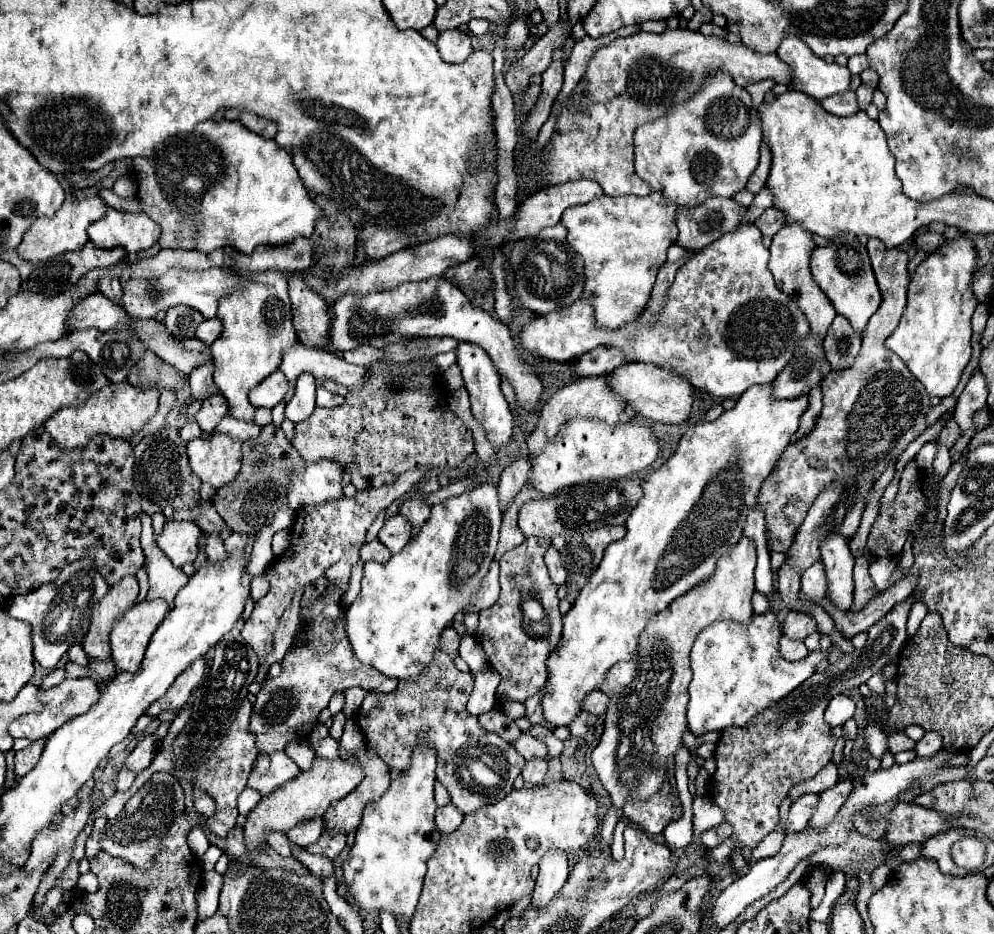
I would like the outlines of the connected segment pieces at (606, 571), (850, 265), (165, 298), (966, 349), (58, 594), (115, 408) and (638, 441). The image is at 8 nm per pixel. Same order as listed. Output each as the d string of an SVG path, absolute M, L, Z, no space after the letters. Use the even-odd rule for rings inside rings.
M768 382L768 384L760 384L760 386L752 386L750 390L746 390L736 406L732 410L724 410L722 416L714 422L698 422L694 426L690 426L686 430L686 434L680 438L678 442L678 450L654 472L650 472L648 476L644 476L644 496L640 500L640 504L632 510L632 514L628 516L626 520L626 536L622 540L616 540L612 542L606 552L604 552L604 558L598 566L598 570L592 574L592 578L588 580L588 584L580 590L576 602L572 604L572 608L568 610L568 614L564 616L564 628L562 628L562 638L560 638L560 644L556 646L556 650L552 650L552 654L548 656L548 662L546 662L546 668L548 668L548 682L544 686L544 696L542 696L542 710L544 710L544 718L554 724L554 726L568 726L574 716L578 716L582 712L582 700L586 698L586 694L590 694L592 690L598 690L600 684L604 682L606 678L606 672L620 660L632 660L636 654L638 654L638 644L640 644L640 634L642 630L646 628L648 620L652 618L652 614L664 610L672 600L676 600L678 596L686 594L690 588L698 586L700 582L706 582L714 570L716 570L716 562L720 556L728 554L728 550L732 550L732 546L744 536L744 522L746 522L746 516L748 516L748 510L754 506L756 502L756 496L760 492L760 486L762 482L768 478L768 474L774 470L776 466L776 460L780 458L780 454L784 452L784 446L790 444L790 438L792 434L798 430L798 424L800 424L800 416L806 412L808 408L808 394L800 394L796 398L786 398L786 400L778 400L774 398L772 394L774 390L774 384Z
M840 234L840 238L830 238L828 246L818 246L812 250L810 270L816 284L828 296L836 312L846 316L852 322L854 330L862 334L870 316L878 310L882 302L866 246L862 246L860 240L852 234Z
M172 268L164 276L158 276L152 280L138 278L138 280L130 280L128 284L122 284L122 288L124 288L122 306L126 308L126 312L130 316L154 318L158 314L158 310L168 310L176 304L184 304L184 306L190 306L190 308L202 312L204 318L212 318L212 316L216 316L218 300L222 296L228 296L232 290L243 288L246 282L248 282L247 278L228 274L226 270L220 270L220 268L210 268L204 272L186 272L180 268Z
M958 234L952 240L944 240L944 246L940 250L926 256L924 262L914 270L910 284L908 284L908 306L904 310L904 316L898 324L898 328L886 338L886 346L894 350L908 366L908 370L924 384L926 392L930 396L948 396L954 392L954 388L960 382L960 376L970 362L970 318L974 314L974 308L978 306L978 300L972 292L972 280L978 270L978 254L974 248L972 238L968 234Z
M80 558L70 562L54 582L48 582L24 596L10 600L8 614L16 620L24 620L32 626L34 660L46 668L54 670L60 658L72 644L80 644L90 628L92 606L108 592L108 584L100 576L92 558Z
M118 382L102 388L100 392L94 392L84 404L80 406L68 406L60 408L50 420L44 424L48 434L58 442L62 450L74 450L84 448L92 436L96 434L108 434L114 438L130 440L154 414L158 408L158 396L160 392L156 388L136 388L128 382Z
M568 420L558 436L546 444L544 452L530 460L532 468L528 480L542 494L554 494L556 490L602 482L602 480L620 480L632 476L640 470L646 470L660 454L660 444L654 438L652 430L632 422L620 422L608 426L598 420Z

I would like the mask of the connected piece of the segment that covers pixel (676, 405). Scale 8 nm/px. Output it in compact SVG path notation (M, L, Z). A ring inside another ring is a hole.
M626 362L616 366L612 372L606 374L608 386L612 386L612 392L622 396L626 404L630 404L638 414L642 414L648 420L662 422L662 424L682 424L688 420L694 404L694 388L688 382L688 378L682 378L680 374L660 368L656 364L644 364L644 362Z

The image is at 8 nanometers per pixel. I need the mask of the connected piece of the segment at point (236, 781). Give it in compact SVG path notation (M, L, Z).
M248 700L242 702L240 710L238 710L238 716L236 716L236 722L232 724L232 728L228 730L224 742L220 744L220 748L210 756L208 764L206 766L200 766L196 776L194 776L194 786L196 788L202 788L206 790L214 800L216 800L216 814L212 818L206 818L206 824L208 828L220 836L220 838L226 838L228 832L234 828L236 824L236 818L238 818L238 808L236 808L236 800L240 796L240 792L246 788L246 780L250 776L250 770L252 770L252 764L258 756L258 750L256 750L256 740L254 736L250 734L248 730L248 722L250 722L250 712L252 712L252 704Z

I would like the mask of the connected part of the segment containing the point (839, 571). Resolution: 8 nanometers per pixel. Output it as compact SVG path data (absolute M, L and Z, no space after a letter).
M832 534L820 546L822 564L826 570L826 596L838 610L850 610L852 594L854 594L854 580L852 568L854 558L850 554L850 546L846 538L840 534Z

